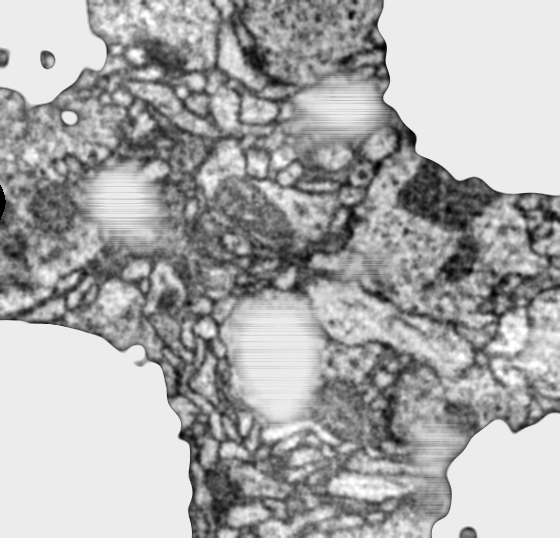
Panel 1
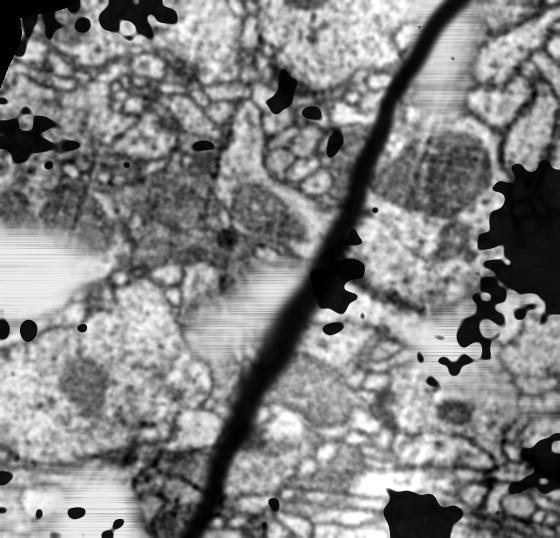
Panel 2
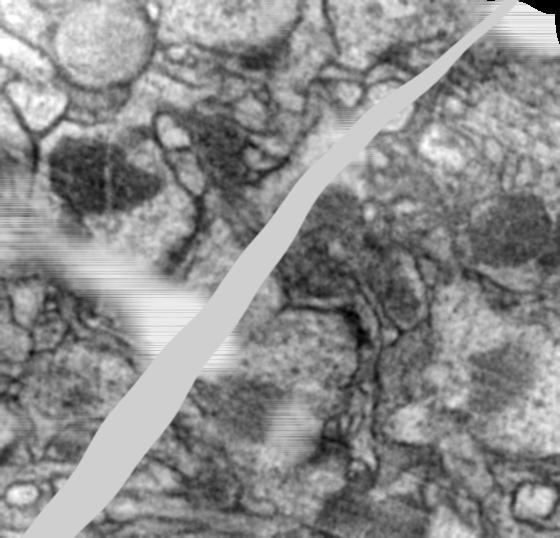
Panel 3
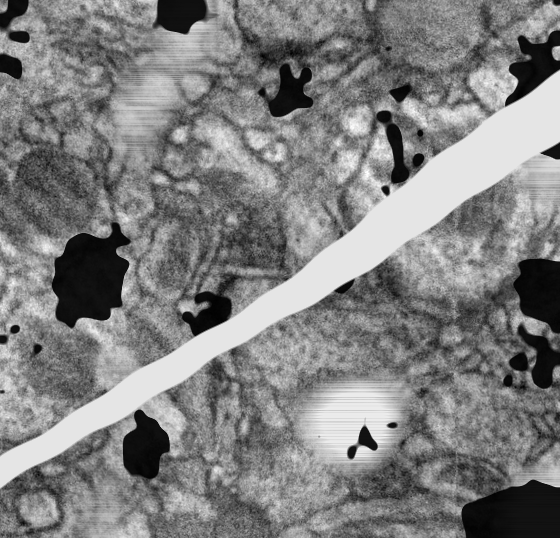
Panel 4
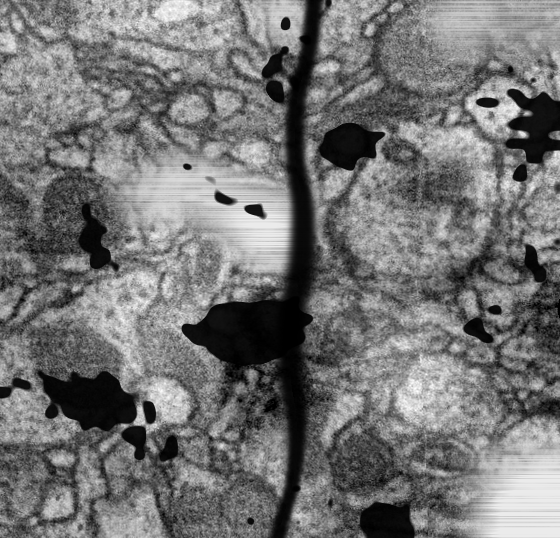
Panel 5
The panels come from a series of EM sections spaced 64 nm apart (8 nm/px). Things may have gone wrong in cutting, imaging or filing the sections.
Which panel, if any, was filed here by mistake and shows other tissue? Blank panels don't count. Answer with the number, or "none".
none

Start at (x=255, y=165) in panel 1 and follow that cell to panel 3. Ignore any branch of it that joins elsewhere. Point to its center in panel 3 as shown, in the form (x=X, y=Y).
(x=289, y=127)

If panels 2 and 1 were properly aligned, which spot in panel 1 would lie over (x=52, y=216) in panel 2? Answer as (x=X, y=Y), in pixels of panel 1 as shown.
(x=39, y=209)

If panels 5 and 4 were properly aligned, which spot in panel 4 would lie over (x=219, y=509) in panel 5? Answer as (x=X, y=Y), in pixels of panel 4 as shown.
(x=213, y=534)

